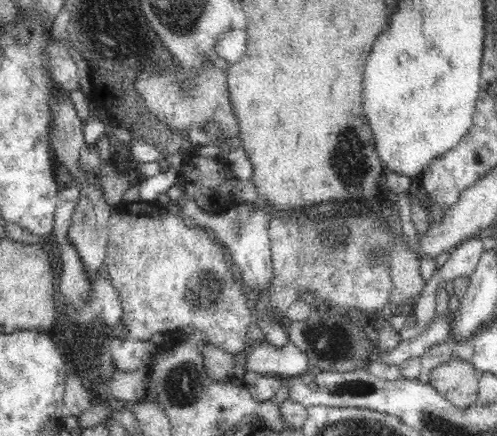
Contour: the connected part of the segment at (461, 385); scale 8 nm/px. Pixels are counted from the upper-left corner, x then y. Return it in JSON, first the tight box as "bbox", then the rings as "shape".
{"bbox":[428,356,480,408],"shape":[[[453,356],[429,374],[428,384],[457,408],[470,408],[477,403],[480,374],[475,366]]]}

